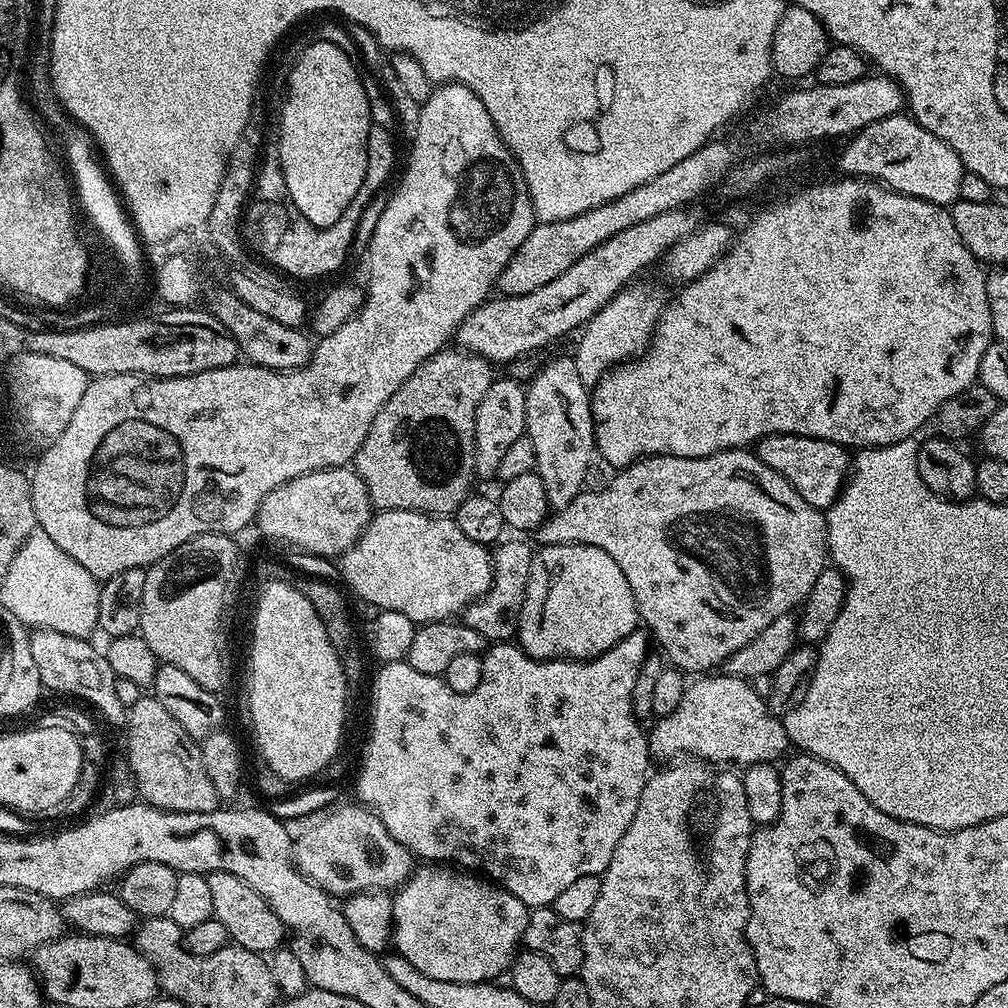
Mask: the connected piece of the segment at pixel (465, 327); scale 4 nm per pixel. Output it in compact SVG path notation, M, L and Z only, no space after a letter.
M696 206L666 210L666 214L654 214L638 226L630 226L614 238L606 238L602 246L594 246L590 254L582 254L570 270L558 274L554 282L530 290L521 296L502 296L489 298L477 306L462 323L456 327L455 343L465 352L475 352L493 365L511 365L513 362L529 357L532 353L563 338L567 332L575 333L583 329L594 314L602 311L643 268L659 261L670 246L682 242L702 224Z

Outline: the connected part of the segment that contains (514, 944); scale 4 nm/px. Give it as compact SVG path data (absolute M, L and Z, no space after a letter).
M428 862L417 867L392 896L392 923L394 948L410 962L410 966L438 978L442 982L483 984L495 981L509 971L515 960L528 921L526 904L500 887L468 870L457 870L440 862Z

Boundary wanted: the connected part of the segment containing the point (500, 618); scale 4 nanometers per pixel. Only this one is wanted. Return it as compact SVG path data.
M505 539L495 545L492 552L491 584L487 592L477 597L462 613L462 623L470 626L470 630L478 630L478 634L482 634L488 642L511 641L516 636L516 625L520 622L520 607L524 601L526 582L530 578L534 548L531 543L523 544L520 541L523 539L512 539L516 540Z

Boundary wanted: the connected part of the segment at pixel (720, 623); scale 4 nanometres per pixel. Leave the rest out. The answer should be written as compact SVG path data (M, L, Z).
M728 448L725 452L715 452L702 458L678 458L677 456L649 456L641 458L627 468L619 469L616 477L605 488L597 492L585 490L570 502L570 506L555 509L540 523L534 533L537 545L545 544L589 544L598 550L606 550L614 562L626 574L626 582L630 582L630 594L634 594L636 615L642 621L643 627L650 633L651 639L664 647L663 655L673 668L680 669L685 674L708 674L715 666L723 665L725 660L734 654L734 650L742 650L750 638L762 634L766 626L774 622L774 618L782 618L782 614L792 612L797 606L803 605L810 594L814 582L818 582L818 574L826 566L828 555L828 522L825 513L819 508L810 506L778 470L770 470L766 462L756 456L755 451L748 448Z

